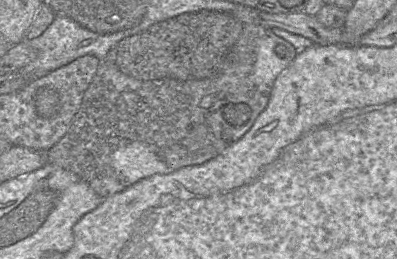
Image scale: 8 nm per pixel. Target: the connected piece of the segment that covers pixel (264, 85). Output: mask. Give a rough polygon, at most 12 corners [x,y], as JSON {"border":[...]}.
{"border":[[244,24],[222,69],[142,81],[102,61],[45,153],[103,199],[203,164],[297,55]]}

